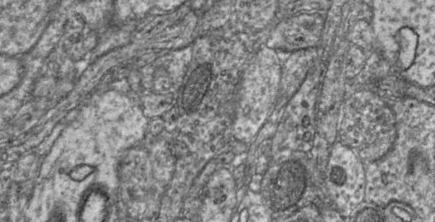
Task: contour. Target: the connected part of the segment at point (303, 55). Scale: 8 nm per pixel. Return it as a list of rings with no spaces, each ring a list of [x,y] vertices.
[[[317,48],[277,52],[282,60],[280,96],[290,99],[300,88],[317,58]]]

